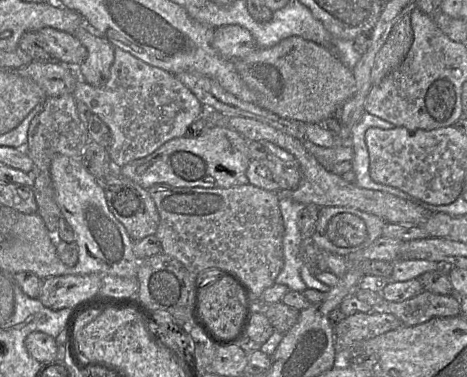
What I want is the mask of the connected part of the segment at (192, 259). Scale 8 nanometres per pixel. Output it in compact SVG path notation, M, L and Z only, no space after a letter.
M249 183L231 188L174 187L169 184L156 184L147 191L159 214L155 236L160 241L162 253L182 263L186 270L194 275L195 281L209 269L230 271L251 289L257 302L263 291L275 284L275 279L284 266L284 223L276 192Z

